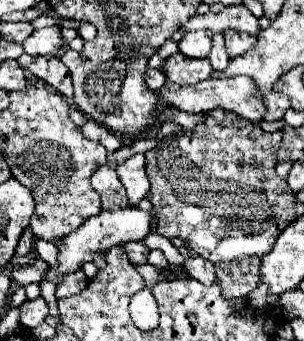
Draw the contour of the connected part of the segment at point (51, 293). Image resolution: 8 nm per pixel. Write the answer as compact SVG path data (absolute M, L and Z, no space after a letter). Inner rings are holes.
M59 277L56 280L53 281L43 281L40 283L41 287L41 296L46 300L48 307L49 307L49 314L52 316L55 316L57 318L58 323L60 322L59 318L59 310L57 305L57 298L55 296L55 290L57 284L62 280L61 277Z

